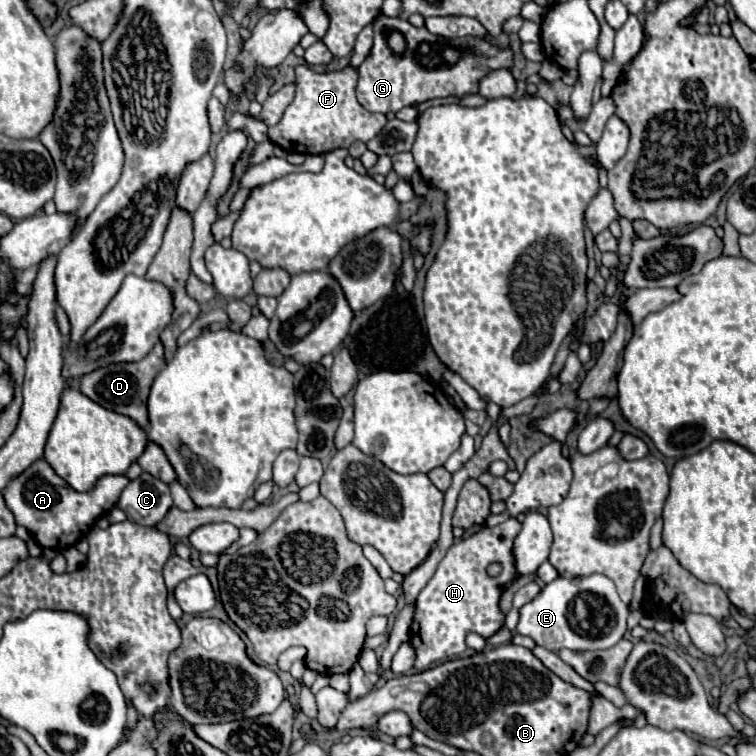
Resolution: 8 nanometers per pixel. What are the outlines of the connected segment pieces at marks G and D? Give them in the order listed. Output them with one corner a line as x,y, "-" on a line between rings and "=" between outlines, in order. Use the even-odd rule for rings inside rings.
379,14
373,22
373,48
359,66
357,100
369,112
399,112
403,106
421,104
429,98
447,98
477,92
477,82
495,68
511,66
511,50
499,50
485,38
443,38
433,36
425,26
415,28
403,18
391,18
-
399,30
405,36
407,48
403,54
395,54
387,44
387,32
=
155,344
155,348
139,362
127,362
127,364
111,364
105,368
99,368
87,376
83,376
79,380
79,390
89,396
93,402
101,404
107,410
119,412
127,418
131,418
133,422
137,422
143,430
149,428
149,418
147,418
147,396
149,396
149,388
153,384
153,378
157,376
157,372
161,372
161,368
165,366
163,360
163,344

